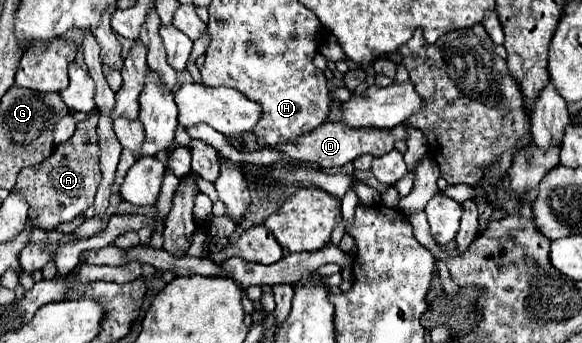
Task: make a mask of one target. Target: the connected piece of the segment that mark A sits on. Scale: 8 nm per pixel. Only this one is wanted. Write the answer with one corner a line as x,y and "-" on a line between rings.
90,113
88,119
76,123
76,131
70,137
70,141
56,147
54,153
40,165
20,171
16,191
20,191
26,197
30,205
28,217
36,227
52,231
56,225
72,221
74,217
82,215
94,203
94,195
102,179
102,171
98,165
100,163
100,147
96,135
98,119
100,119
98,113

